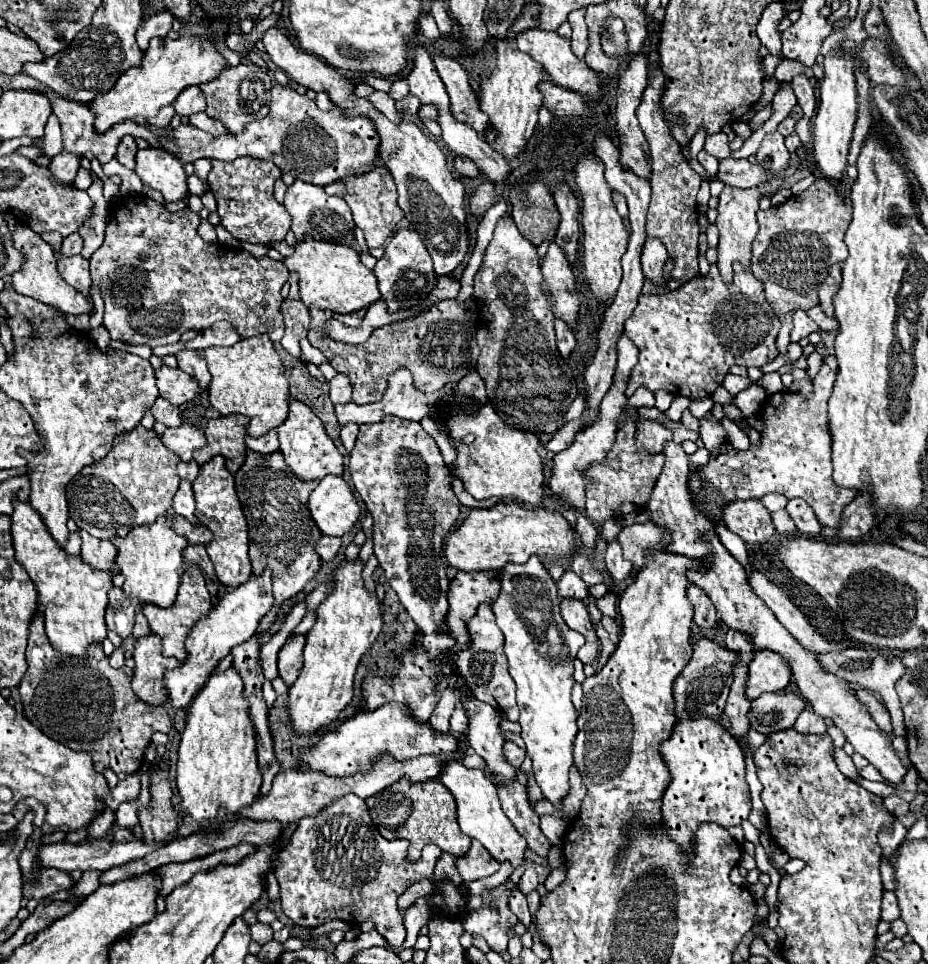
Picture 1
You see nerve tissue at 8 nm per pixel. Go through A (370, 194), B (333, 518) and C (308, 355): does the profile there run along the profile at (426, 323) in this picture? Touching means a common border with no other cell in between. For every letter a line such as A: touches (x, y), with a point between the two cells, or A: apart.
A: apart
B: apart
C: touches (316, 347)

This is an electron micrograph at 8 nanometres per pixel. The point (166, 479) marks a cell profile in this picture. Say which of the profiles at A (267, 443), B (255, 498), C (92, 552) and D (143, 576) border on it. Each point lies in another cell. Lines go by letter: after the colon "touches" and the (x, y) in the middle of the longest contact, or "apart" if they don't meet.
A: apart
B: apart
C: touches (93, 535)
D: touches (138, 526)

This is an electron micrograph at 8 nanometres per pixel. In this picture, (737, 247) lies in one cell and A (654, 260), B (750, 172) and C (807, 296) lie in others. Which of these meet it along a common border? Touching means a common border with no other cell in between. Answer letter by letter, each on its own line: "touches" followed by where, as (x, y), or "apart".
A: apart
B: touches (743, 188)
C: touches (754, 238)

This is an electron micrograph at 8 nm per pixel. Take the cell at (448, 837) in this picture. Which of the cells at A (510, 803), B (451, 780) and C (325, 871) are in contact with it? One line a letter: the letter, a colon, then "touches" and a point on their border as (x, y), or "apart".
A: apart
B: touches (455, 808)
C: touches (399, 838)

